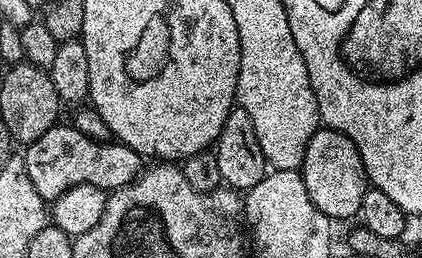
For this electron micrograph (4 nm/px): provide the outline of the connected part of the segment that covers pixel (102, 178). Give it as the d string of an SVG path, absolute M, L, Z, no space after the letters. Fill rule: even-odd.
M65 122L55 124L40 134L40 138L25 145L24 159L28 166L28 178L32 178L32 186L36 186L40 198L47 202L60 198L64 190L85 184L107 190L123 188L125 184L137 180L144 168L143 157L126 144L92 142L92 138L84 138L80 130Z

